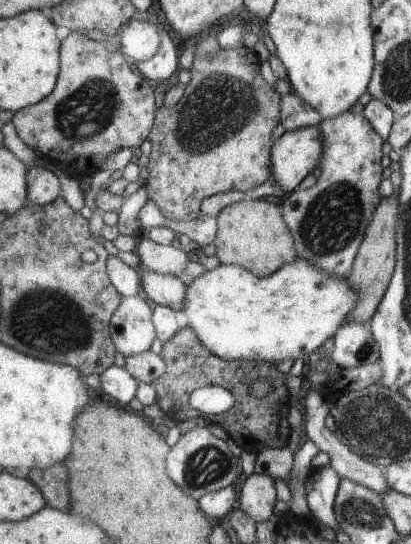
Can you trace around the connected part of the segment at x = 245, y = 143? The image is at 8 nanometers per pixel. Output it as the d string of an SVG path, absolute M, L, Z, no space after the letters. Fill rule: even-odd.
M201 38L200 42L194 49L194 58L190 67L191 77L184 87L183 95L175 102L175 105L165 107L156 113L153 121L152 129L148 133L148 141L151 145L148 154L147 175L147 197L155 202L163 217L173 221L195 220L200 213L200 204L202 201L217 192L226 192L229 190L237 190L247 193L250 189L257 187L269 179L269 173L272 173L271 162L271 129L277 125L277 119L280 119L280 96L275 92L275 88L271 87L271 99L269 99L269 85L265 81L257 83L257 67L255 65L245 65L245 63L259 63L257 55L251 51L251 48L241 46L240 48L221 49L215 39Z

